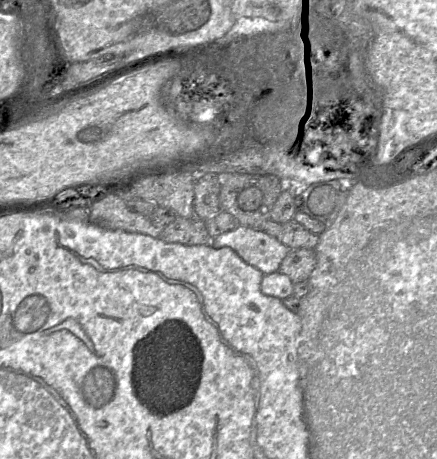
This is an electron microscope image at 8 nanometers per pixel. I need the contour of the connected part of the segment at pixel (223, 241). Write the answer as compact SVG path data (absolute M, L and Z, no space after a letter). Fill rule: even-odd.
M238 225L235 229L222 233L211 239L214 248L229 247L233 249L247 264L256 267L264 275L279 271L280 264L290 251L279 239L258 228Z

